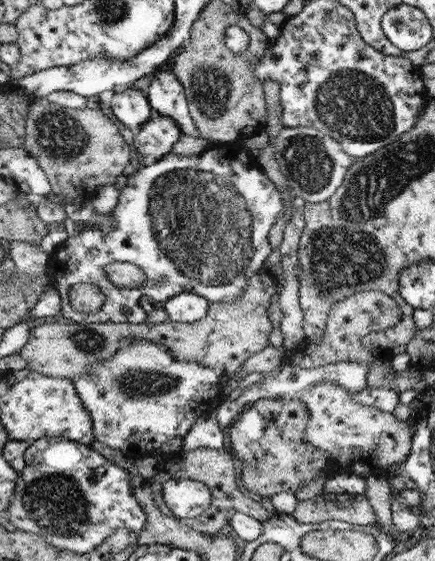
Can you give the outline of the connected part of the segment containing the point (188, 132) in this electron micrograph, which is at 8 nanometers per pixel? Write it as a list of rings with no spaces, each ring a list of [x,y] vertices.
[[[161,70],[156,77],[153,77],[151,85],[145,92],[158,114],[165,114],[178,123],[183,137],[199,138],[198,127],[190,115],[185,90],[186,87],[182,85],[177,75],[171,70]]]

